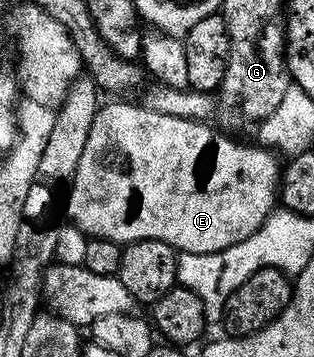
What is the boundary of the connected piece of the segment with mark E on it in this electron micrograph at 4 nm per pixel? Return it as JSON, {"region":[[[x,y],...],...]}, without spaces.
{"region":[[[109,100],[97,111],[95,120],[91,124],[91,132],[87,136],[87,145],[83,148],[83,156],[79,156],[79,168],[75,168],[75,176],[67,187],[67,197],[64,199],[65,210],[69,218],[85,233],[94,238],[109,238],[118,244],[138,242],[144,238],[163,240],[171,244],[173,249],[183,253],[211,253],[219,252],[237,241],[251,236],[269,217],[279,202],[279,183],[282,167],[277,166],[278,155],[272,149],[262,148],[260,145],[244,146],[241,142],[232,142],[225,134],[216,134],[211,125],[204,121],[189,121],[171,115],[160,115],[159,112],[148,111],[133,100]]]}

